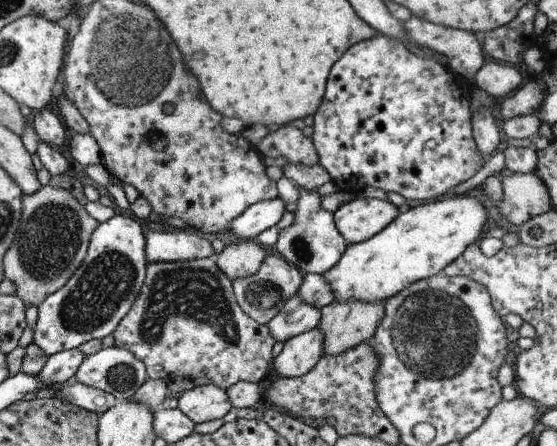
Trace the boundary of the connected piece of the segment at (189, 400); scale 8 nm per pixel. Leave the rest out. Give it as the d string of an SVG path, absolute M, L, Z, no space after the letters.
M213 384L195 386L176 396L177 408L194 424L221 419L231 408L226 390Z

